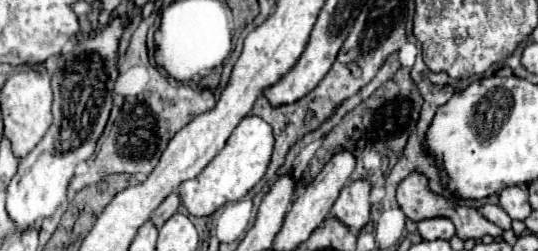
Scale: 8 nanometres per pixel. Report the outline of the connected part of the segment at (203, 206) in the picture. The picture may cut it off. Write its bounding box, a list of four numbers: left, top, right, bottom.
[179,116,273,216]

